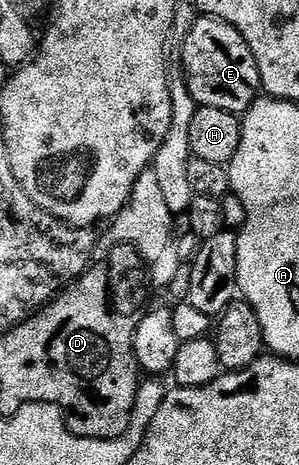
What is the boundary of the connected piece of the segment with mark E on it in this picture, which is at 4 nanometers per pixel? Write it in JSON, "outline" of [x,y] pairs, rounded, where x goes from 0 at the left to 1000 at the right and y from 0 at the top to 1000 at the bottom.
{"outline":[[[666,37],[642,60],[629,88],[629,142],[635,151],[649,148],[642,176],[659,200],[676,211],[689,209],[679,211],[686,226],[749,232],[749,241],[799,249],[819,245],[876,194],[870,148],[856,120],[843,120],[843,103],[829,103],[816,77],[803,77],[776,52],[739,47],[729,39]]]}

